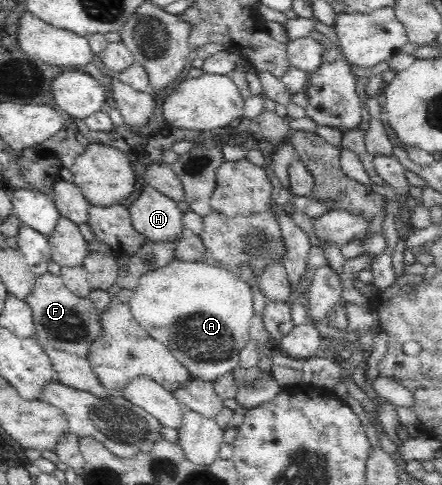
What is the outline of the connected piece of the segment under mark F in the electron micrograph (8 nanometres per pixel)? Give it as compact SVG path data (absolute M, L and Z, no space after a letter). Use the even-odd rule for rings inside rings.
M47 272L36 277L33 293L25 300L31 306L37 339L44 349L61 349L87 358L91 343L101 335L101 313L89 297L75 295L61 276Z

